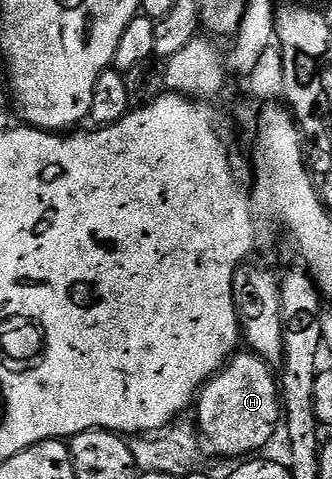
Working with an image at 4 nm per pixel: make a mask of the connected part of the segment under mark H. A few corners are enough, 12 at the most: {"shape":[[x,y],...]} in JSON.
{"shape":[[249,351],[202,386],[196,425],[220,456],[279,432],[275,370]]}

